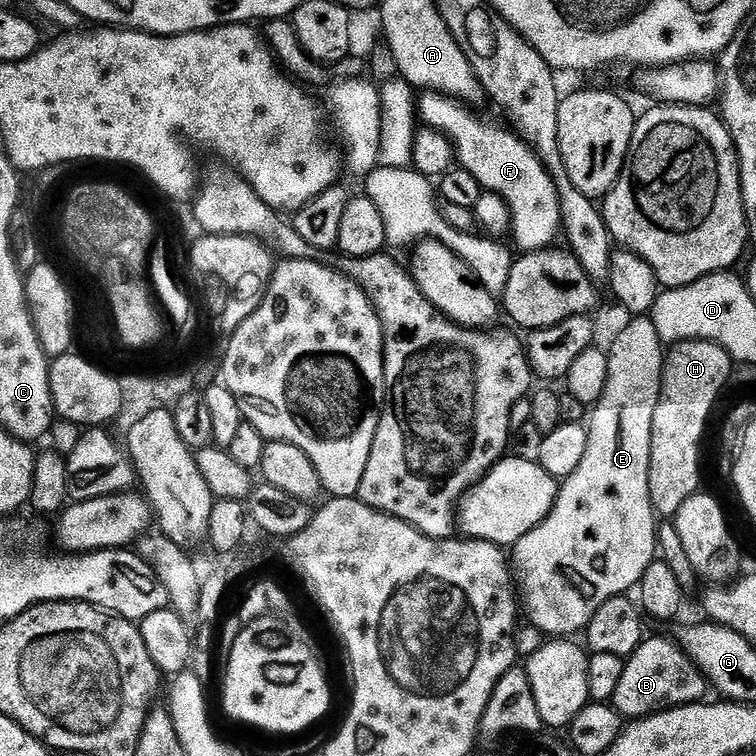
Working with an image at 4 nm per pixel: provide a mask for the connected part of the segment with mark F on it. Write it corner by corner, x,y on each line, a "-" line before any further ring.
425,91
418,100
418,112
423,123
429,129
443,132
451,140
459,167
469,171
484,192
498,194
508,203
512,212
511,235
516,236
516,244
520,250
535,252
549,247
555,241
552,239
559,237
562,232
558,190
554,190
550,174
519,136
506,130
502,132
490,128
467,111
471,112
461,103
435,92

